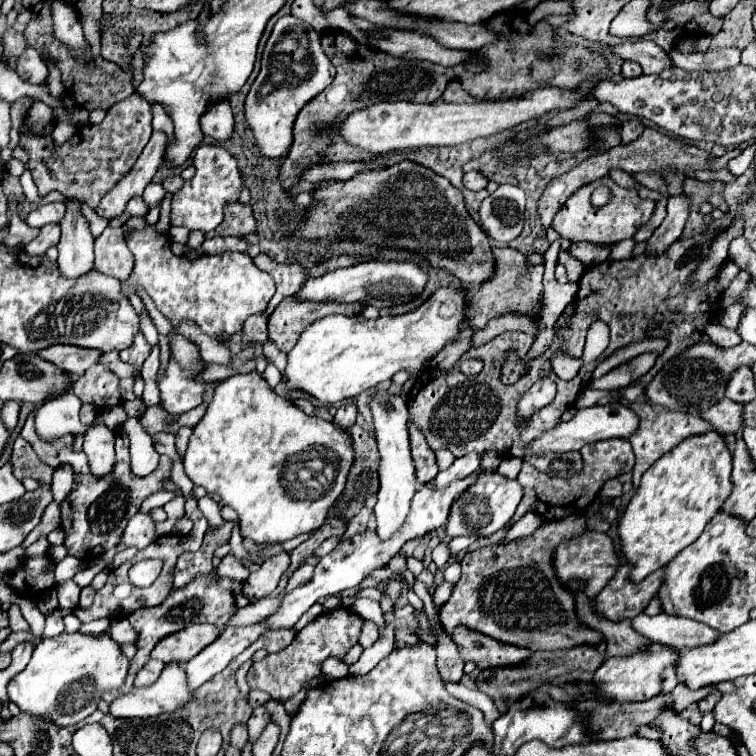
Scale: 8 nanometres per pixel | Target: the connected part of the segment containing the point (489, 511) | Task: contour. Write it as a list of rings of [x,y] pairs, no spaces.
[[[485,474],[477,486],[471,486],[457,502],[453,504],[453,516],[449,516],[449,522],[445,524],[445,534],[449,538],[453,536],[467,536],[467,534],[479,534],[489,536],[497,530],[501,530],[515,514],[519,502],[523,498],[523,488],[517,480],[509,480],[501,474]]]

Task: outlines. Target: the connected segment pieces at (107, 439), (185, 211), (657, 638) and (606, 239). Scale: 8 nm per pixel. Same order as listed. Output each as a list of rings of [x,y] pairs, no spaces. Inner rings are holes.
[[[103,424],[91,426],[85,432],[83,452],[87,454],[89,470],[97,480],[101,480],[113,472],[113,466],[117,462],[113,446],[115,446],[115,432]]]
[[[203,144],[195,150],[193,164],[197,168],[195,176],[183,184],[183,188],[173,196],[171,202],[171,226],[185,226],[189,230],[211,232],[223,222],[223,210],[227,204],[239,200],[243,188],[241,174],[237,170],[235,158],[223,146]]]
[[[639,614],[631,620],[631,628],[649,638],[653,644],[665,644],[673,648],[695,648],[701,644],[709,644],[719,632],[713,628],[707,628],[705,624],[691,622],[689,618],[679,618],[679,616],[667,616],[667,614],[657,614],[657,616],[647,616]]]
[[[603,176],[591,184],[585,184],[579,190],[575,190],[567,198],[565,206],[561,206],[561,210],[555,214],[551,226],[561,238],[567,238],[571,242],[591,242],[591,244],[599,244],[599,246],[613,246],[625,238],[631,238],[651,218],[653,210],[655,210],[655,202],[641,200],[637,196],[635,188],[621,188],[609,176]],[[601,184],[611,188],[613,200],[603,208],[595,208],[591,204],[591,192]]]

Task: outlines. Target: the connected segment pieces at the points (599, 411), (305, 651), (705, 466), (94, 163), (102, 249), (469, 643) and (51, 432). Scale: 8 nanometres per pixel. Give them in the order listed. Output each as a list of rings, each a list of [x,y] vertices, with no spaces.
[[[613,402],[613,404],[597,404],[593,408],[583,408],[577,410],[575,416],[569,422],[561,422],[557,424],[553,430],[545,432],[541,438],[529,442],[525,446],[525,454],[523,456],[539,456],[539,454],[565,454],[565,452],[575,452],[581,450],[585,444],[597,442],[597,440],[609,440],[609,438],[629,438],[639,426],[639,418],[633,410],[629,410],[625,404],[621,402]]]
[[[341,606],[331,612],[323,612],[311,624],[307,624],[285,650],[277,654],[267,654],[263,660],[255,662],[247,674],[249,686],[253,690],[259,688],[271,694],[271,698],[277,702],[285,702],[289,696],[297,694],[311,678],[321,676],[321,662],[325,658],[335,656],[343,660],[345,652],[357,644],[361,626],[363,626],[363,620],[357,614],[353,614],[349,608]]]
[[[713,432],[703,434],[701,438],[687,438],[643,474],[641,484],[629,500],[617,526],[621,552],[633,566],[629,574],[633,582],[641,582],[651,572],[669,564],[719,512],[721,502],[725,502],[729,490],[733,488],[729,482],[731,458],[733,456],[725,446],[725,438],[719,432]]]
[[[131,94],[113,104],[101,124],[79,126],[75,136],[65,144],[55,144],[51,134],[25,134],[25,128],[19,128],[19,144],[29,152],[27,168],[31,170],[41,198],[57,190],[67,198],[81,198],[95,208],[99,200],[131,170],[133,162],[149,142],[151,132],[151,106],[137,94]]]
[[[105,228],[105,232],[95,240],[95,268],[127,282],[133,270],[133,256],[125,252],[129,252],[129,248],[123,228]]]
[[[455,626],[449,636],[457,644],[461,658],[465,662],[475,662],[479,670],[497,666],[519,666],[531,658],[531,652],[527,648],[503,644],[467,626]]]
[[[65,394],[41,404],[35,410],[35,428],[43,440],[53,440],[63,434],[83,434],[87,428],[79,422],[81,400],[75,394]]]

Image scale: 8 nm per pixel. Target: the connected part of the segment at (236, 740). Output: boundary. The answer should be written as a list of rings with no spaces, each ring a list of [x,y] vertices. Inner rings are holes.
[[[235,724],[233,730],[231,730],[231,746],[237,746],[237,748],[243,748],[243,744],[247,742],[247,726],[239,726]]]

